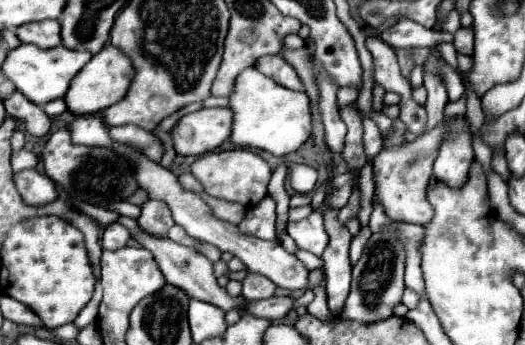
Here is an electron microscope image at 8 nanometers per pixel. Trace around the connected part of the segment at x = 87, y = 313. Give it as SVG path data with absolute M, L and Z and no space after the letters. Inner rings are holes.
M97 282L93 300L91 300L91 302L81 310L81 314L75 318L77 328L85 328L85 326L89 326L91 322L95 322L95 318L97 318L97 306L99 306L99 302L101 302L101 296L103 296L103 288L101 288L101 282Z

